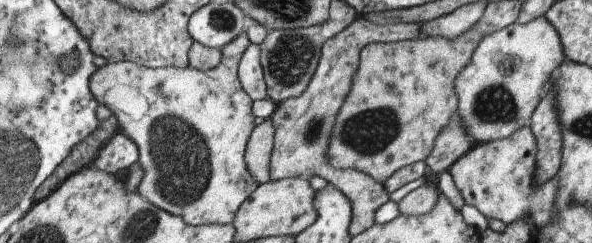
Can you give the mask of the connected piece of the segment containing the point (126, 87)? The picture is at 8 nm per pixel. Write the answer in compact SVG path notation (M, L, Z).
M244 32L241 33L222 48L221 62L215 68L206 71L198 71L189 66L182 69L175 67L148 69L147 67L136 65L131 61L117 61L103 65L89 79L89 88L95 100L99 105L104 104L111 110L113 116L117 119L120 132L123 132L126 137L129 137L137 145L139 151L138 162L144 170L144 175L137 187L137 192L142 194L143 197L155 206L162 208L172 215L181 217L189 226L231 225L236 212L240 209L241 203L246 198L249 198L249 195L259 186L259 182L247 170L244 159L247 141L255 126L255 117L252 111L253 100L243 90L238 77L238 64L250 44L249 37Z

